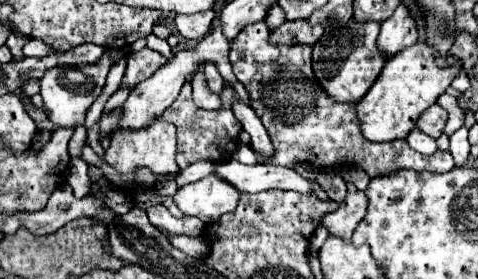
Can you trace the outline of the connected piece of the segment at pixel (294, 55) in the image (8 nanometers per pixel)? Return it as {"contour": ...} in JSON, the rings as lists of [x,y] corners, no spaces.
{"contour":[[[265,22],[249,24],[237,34],[229,48],[229,62],[233,66],[233,72],[237,80],[247,88],[251,96],[251,108],[261,118],[275,146],[273,160],[257,156],[259,162],[271,162],[275,166],[287,168],[307,162],[315,170],[353,164],[363,168],[371,178],[401,168],[411,168],[417,172],[447,172],[455,166],[451,152],[437,150],[433,156],[423,156],[415,152],[407,140],[395,140],[387,144],[365,140],[359,128],[355,104],[339,104],[331,100],[319,88],[319,84],[315,84],[311,70],[311,46],[273,46],[267,40],[269,34],[271,30]]]}

